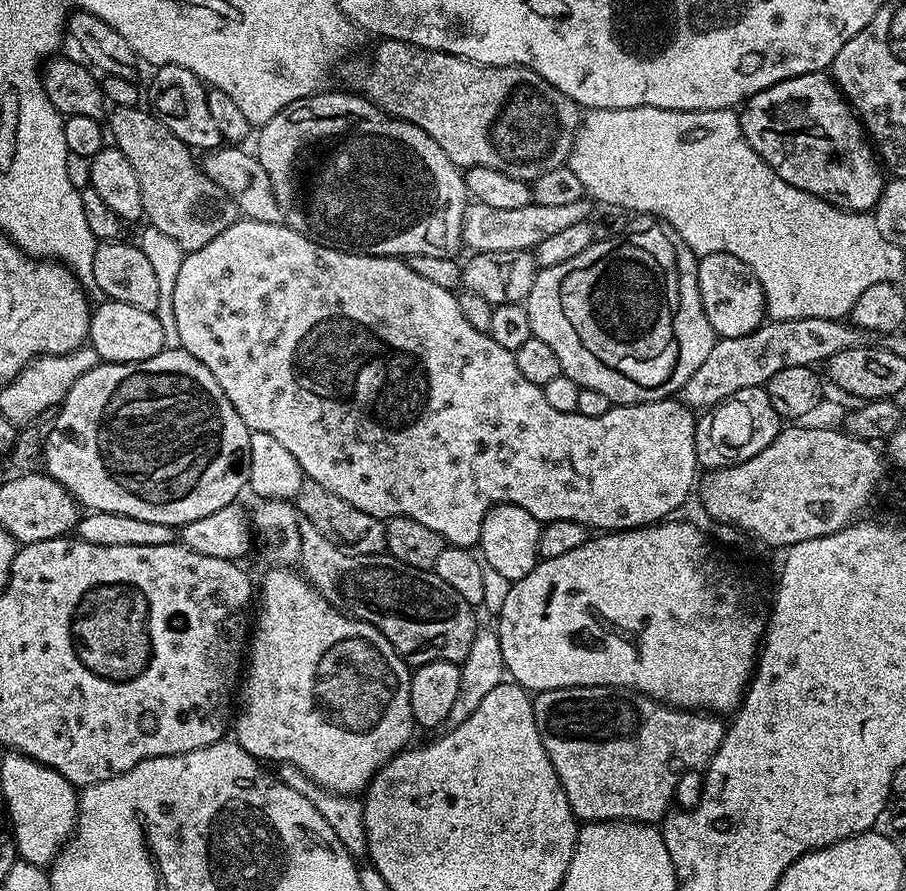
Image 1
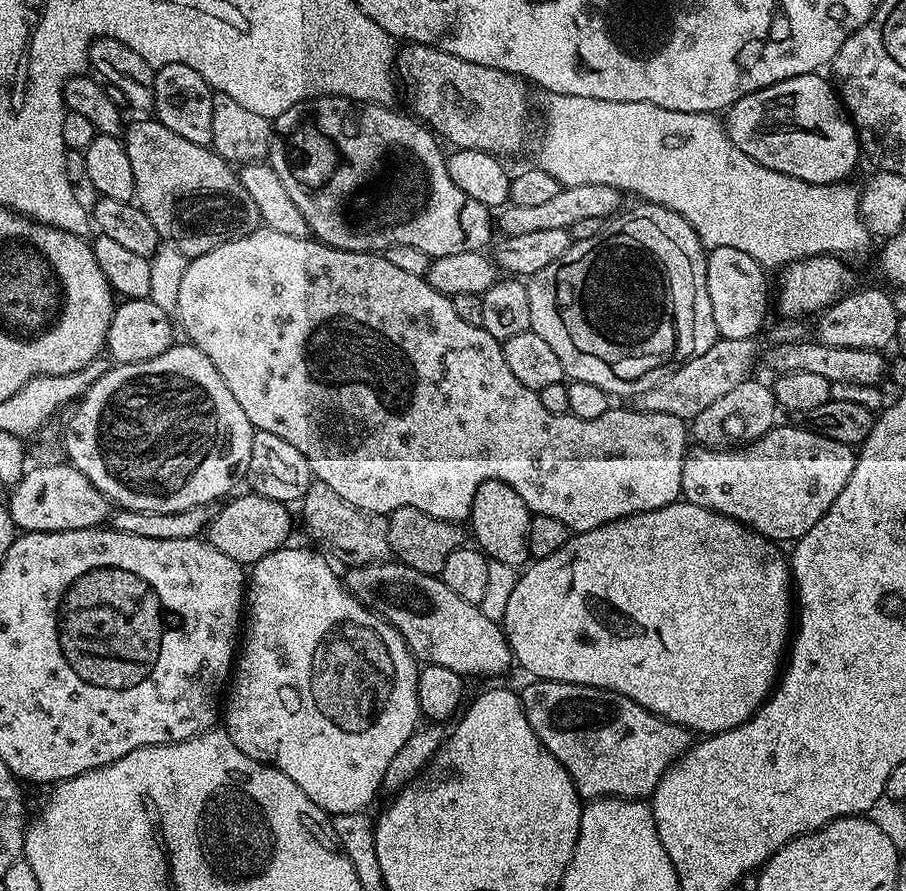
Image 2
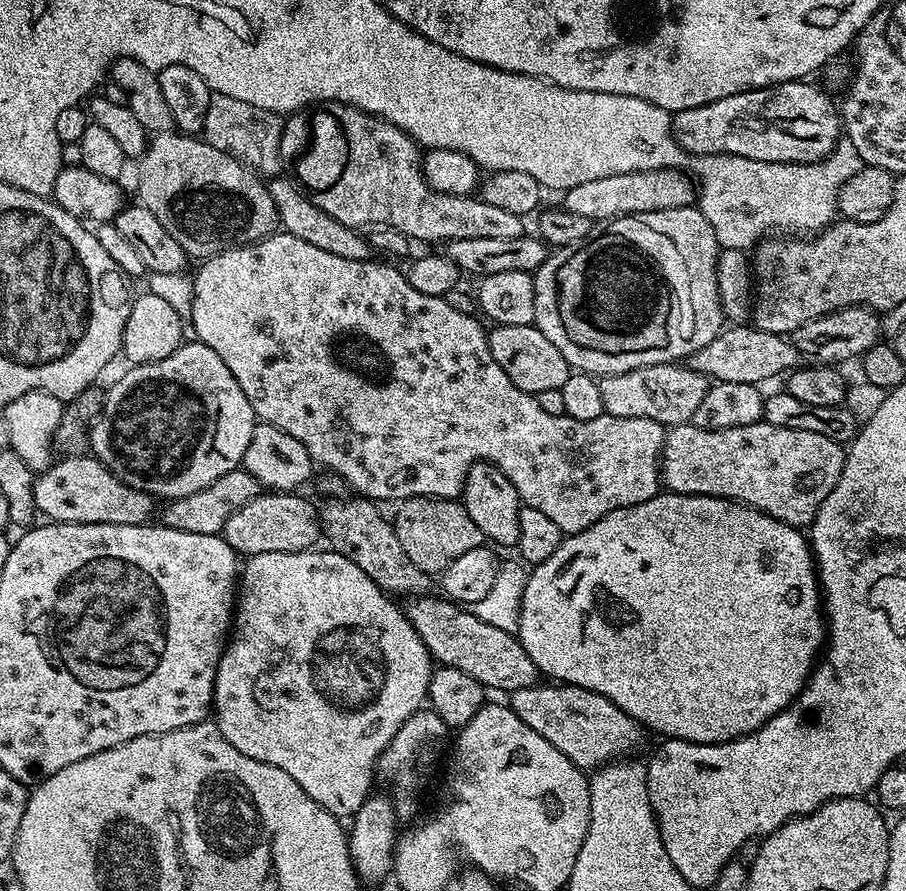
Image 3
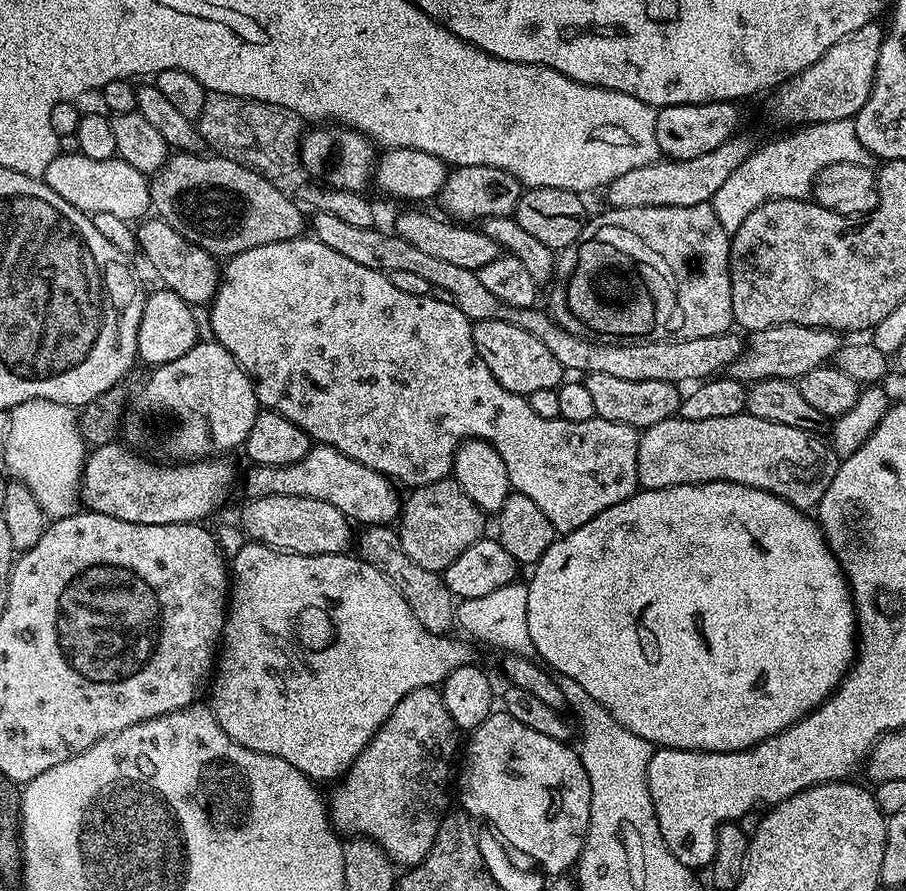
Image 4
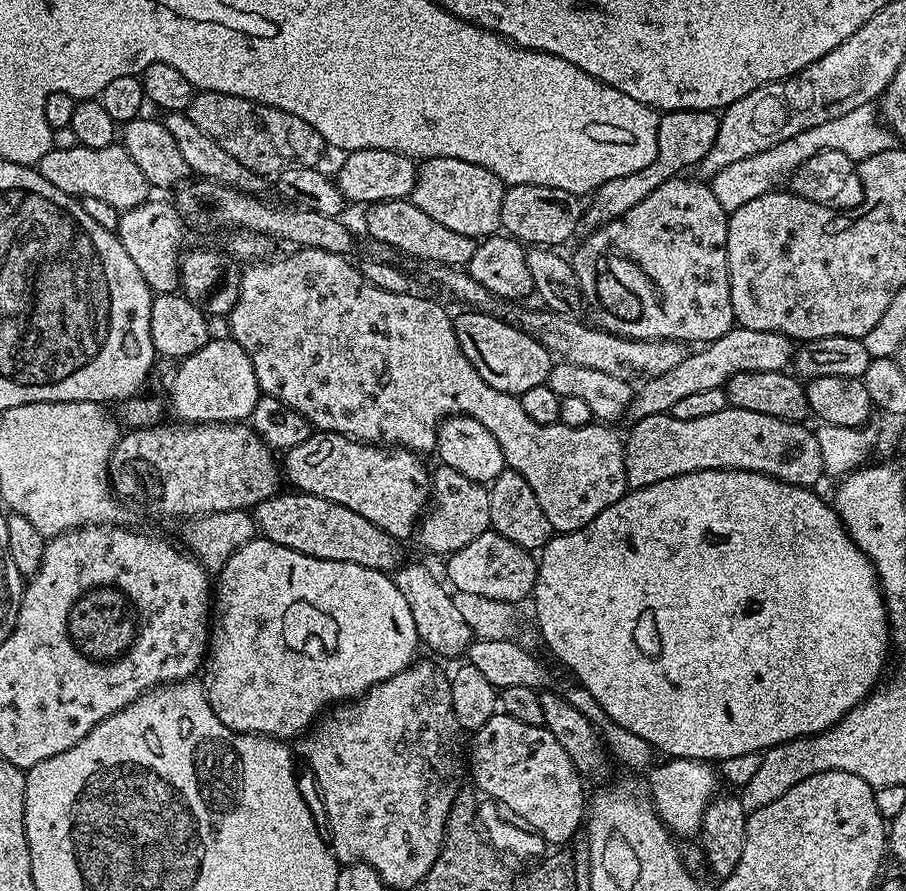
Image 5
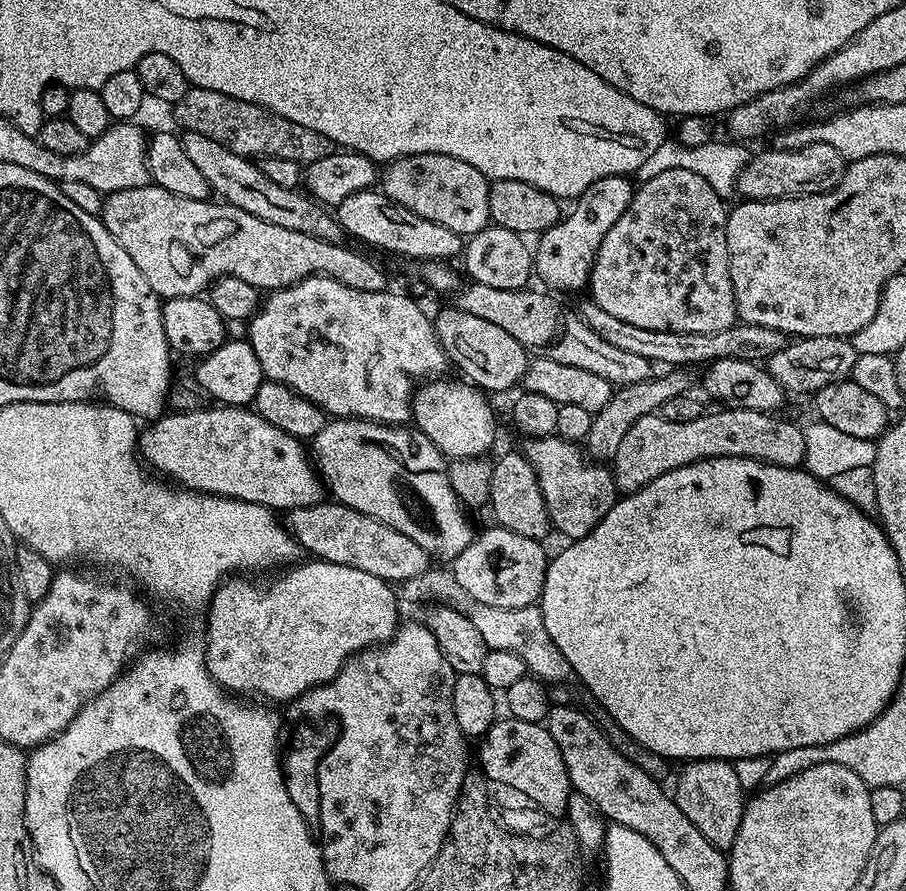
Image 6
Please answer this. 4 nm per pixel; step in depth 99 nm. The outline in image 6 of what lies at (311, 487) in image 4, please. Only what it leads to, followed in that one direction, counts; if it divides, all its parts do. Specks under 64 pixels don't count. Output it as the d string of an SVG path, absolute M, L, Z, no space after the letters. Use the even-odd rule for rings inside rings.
M332 418L312 437L310 452L318 475L335 503L350 506L394 530L399 530L406 534L406 538L414 538L414 542L418 542L418 546L422 546L429 557L436 559L437 556L440 559L437 561L440 562L455 560L458 554L462 554L462 550L466 550L466 546L470 546L474 529L470 521L464 520L466 509L452 492L446 471L446 458L419 428L379 424L373 420Z

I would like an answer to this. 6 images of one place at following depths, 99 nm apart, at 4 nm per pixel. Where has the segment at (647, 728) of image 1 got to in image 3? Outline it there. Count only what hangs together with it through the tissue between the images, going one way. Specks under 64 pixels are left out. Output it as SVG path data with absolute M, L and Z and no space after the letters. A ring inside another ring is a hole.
M539 682L510 694L510 706L530 730L542 734L550 746L562 750L574 766L585 770L603 768L617 758L627 757L640 744L642 726L630 714L626 714L610 698L594 690L579 688L573 684Z

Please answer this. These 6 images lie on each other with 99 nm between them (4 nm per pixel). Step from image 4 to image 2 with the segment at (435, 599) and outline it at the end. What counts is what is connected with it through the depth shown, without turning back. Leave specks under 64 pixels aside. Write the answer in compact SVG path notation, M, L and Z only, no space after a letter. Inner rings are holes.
M313 479L303 500L299 501L298 508L304 515L305 526L321 544L319 547L329 548L324 550L333 557L336 555L338 559L345 560L345 565L363 566L389 559L387 519L375 512L364 512L360 508L350 506L342 498L338 498L338 494L334 494L334 490L330 490L330 486L326 486L321 480Z

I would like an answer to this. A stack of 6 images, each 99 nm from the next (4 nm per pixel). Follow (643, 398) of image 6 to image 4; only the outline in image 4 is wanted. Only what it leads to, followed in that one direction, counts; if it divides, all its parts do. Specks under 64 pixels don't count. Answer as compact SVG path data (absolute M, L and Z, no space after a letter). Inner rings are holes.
M783 324L770 326L766 330L758 330L747 337L744 350L734 361L730 369L733 380L755 382L782 378L793 382L799 381L802 374L810 374L818 366L829 363L840 349L842 336L830 328L815 328L814 326L798 326Z

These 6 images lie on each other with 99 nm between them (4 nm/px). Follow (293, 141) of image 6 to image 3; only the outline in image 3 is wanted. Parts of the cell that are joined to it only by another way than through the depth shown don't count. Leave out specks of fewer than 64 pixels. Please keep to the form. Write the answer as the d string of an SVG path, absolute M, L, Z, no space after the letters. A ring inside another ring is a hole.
M214 94L210 98L210 107L206 110L206 126L202 138L207 144L214 146L214 150L230 154L230 158L251 168L261 177L276 178L281 175L280 147L284 125L281 113L262 110L262 106L250 106L250 102L230 98L230 94Z

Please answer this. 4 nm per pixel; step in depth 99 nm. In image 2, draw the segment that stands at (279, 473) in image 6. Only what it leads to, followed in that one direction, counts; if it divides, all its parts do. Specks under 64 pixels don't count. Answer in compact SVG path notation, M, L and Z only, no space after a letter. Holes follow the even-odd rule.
M67 462L58 466L29 467L23 478L11 485L10 492L12 497L7 497L6 503L21 533L98 528L110 516L110 501L84 474Z

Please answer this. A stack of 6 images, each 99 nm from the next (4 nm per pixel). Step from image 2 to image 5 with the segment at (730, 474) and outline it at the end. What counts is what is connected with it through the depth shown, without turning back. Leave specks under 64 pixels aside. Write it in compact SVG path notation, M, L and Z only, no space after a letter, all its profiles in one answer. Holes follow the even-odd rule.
M729 406L706 418L683 420L670 414L647 416L635 421L631 427L624 440L624 461L629 489L654 486L654 482L662 482L666 478L698 470L746 470L773 476L787 484L797 484L800 488L812 488L824 476L822 449L818 447L815 431L811 427L804 428L808 426L803 423L791 424L785 420L770 418L770 414L754 414L754 410Z

